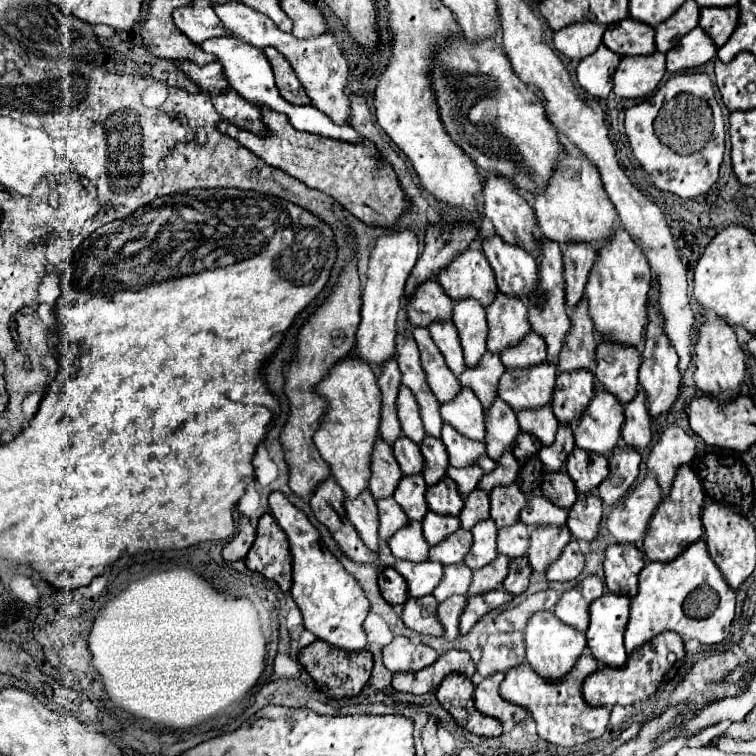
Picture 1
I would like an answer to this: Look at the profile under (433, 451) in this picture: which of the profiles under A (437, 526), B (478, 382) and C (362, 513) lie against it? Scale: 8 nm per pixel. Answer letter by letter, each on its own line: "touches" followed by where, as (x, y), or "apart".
A: apart
B: apart
C: apart

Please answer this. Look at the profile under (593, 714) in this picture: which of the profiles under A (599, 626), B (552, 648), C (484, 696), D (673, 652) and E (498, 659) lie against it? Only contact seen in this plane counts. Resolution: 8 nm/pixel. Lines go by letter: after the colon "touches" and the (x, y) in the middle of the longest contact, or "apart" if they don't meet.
A: touches (596, 659)
B: touches (553, 680)
C: touches (507, 699)
D: touches (583, 694)
E: touches (516, 667)

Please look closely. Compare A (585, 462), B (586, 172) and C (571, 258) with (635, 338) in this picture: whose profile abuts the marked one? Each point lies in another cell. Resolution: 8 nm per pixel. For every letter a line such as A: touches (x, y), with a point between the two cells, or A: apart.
A: apart
B: touches (610, 239)
C: touches (589, 273)

